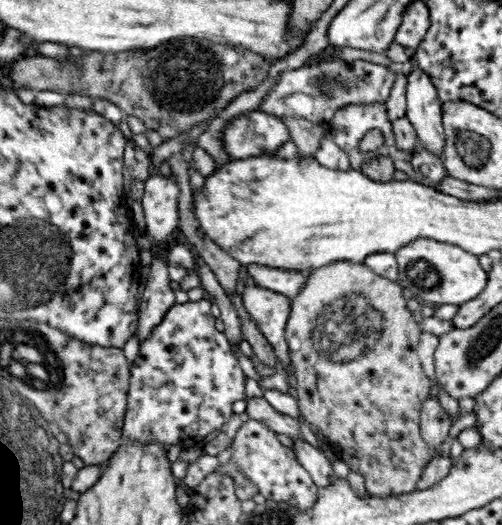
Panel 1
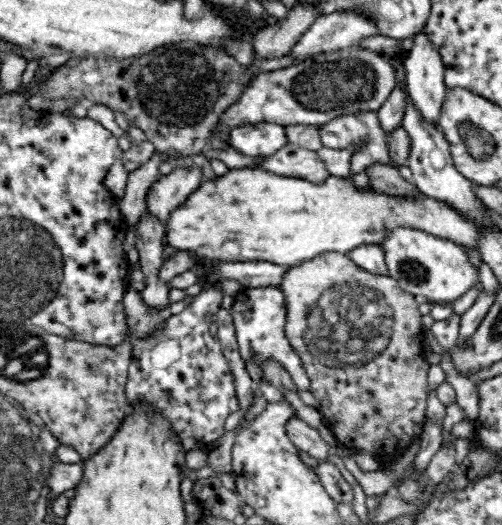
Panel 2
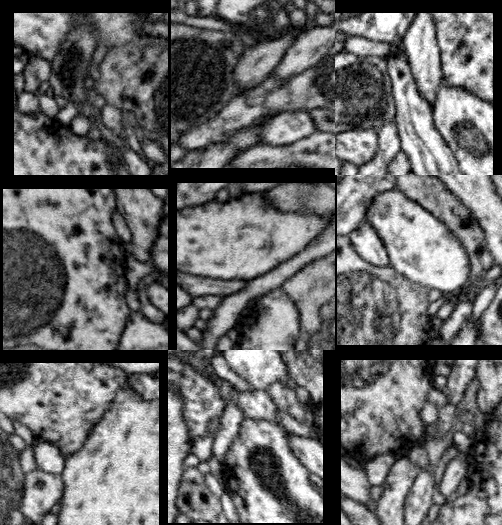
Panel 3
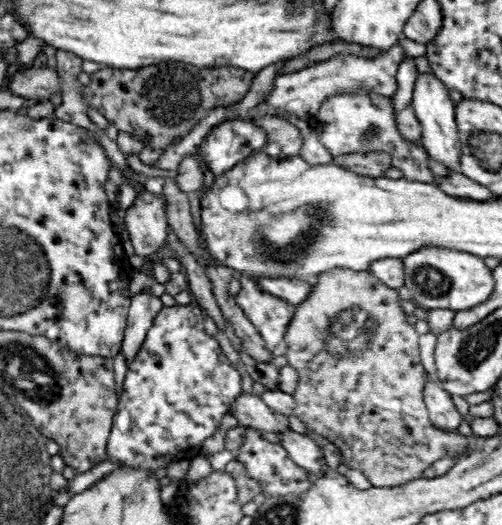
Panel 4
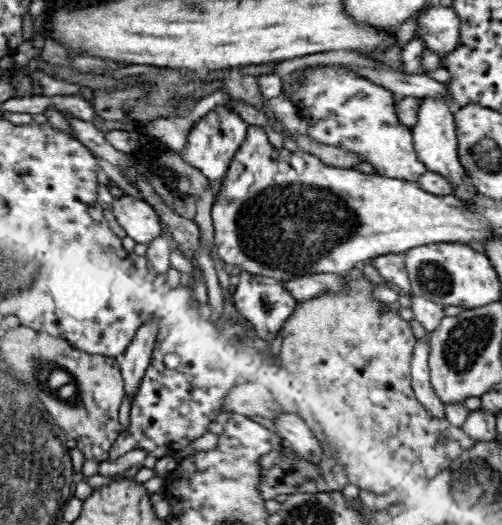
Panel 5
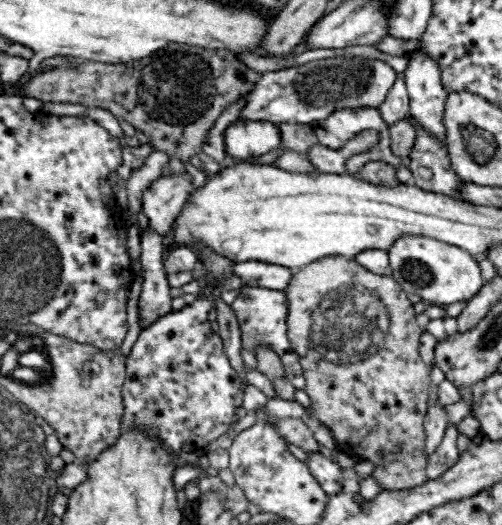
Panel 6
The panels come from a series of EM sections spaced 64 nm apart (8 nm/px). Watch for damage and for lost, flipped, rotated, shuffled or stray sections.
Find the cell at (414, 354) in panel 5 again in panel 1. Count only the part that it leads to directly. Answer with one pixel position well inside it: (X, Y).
(434, 424)

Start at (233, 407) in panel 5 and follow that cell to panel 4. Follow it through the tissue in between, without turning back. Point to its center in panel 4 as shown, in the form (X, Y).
(249, 411)

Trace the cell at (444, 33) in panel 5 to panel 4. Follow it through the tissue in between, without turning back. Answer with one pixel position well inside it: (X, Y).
(421, 27)

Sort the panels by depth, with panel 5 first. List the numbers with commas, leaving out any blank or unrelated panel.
5, 4, 1, 6, 2, 3

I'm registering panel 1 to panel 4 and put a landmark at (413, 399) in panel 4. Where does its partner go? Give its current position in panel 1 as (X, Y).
(407, 403)

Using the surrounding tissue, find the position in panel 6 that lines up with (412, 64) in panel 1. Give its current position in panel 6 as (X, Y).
(414, 58)

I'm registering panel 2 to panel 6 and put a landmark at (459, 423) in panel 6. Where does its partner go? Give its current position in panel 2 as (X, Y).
(459, 423)

